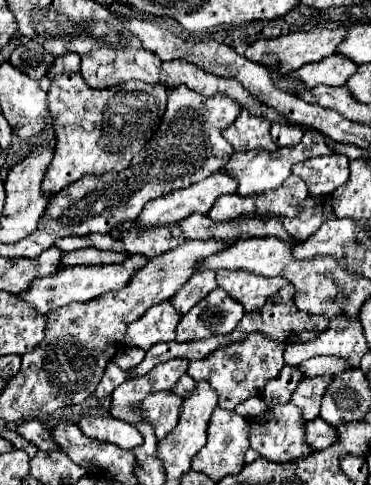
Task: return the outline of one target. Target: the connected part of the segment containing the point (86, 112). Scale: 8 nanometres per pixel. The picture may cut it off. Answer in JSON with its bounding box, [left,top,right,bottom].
[44,74,168,194]

